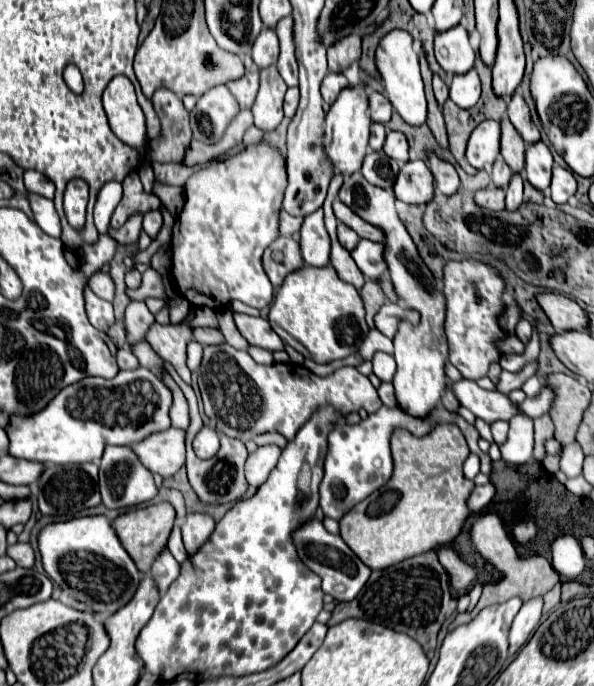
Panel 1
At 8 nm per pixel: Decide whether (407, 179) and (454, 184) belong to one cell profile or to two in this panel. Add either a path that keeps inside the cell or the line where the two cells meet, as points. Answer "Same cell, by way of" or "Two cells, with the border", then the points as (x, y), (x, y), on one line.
Two cells, with the border (427, 162), (427, 165), (430, 167), (430, 170), (432, 171), (433, 179), (435, 180), (436, 192)

